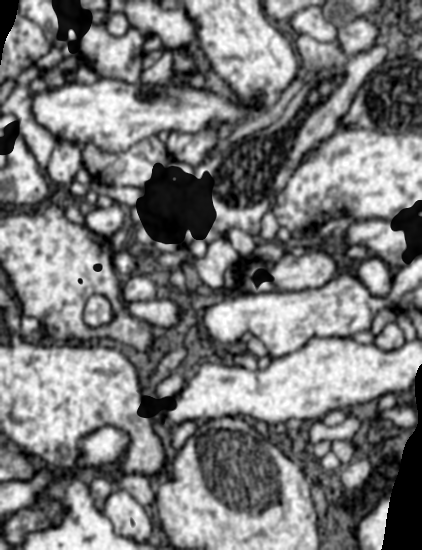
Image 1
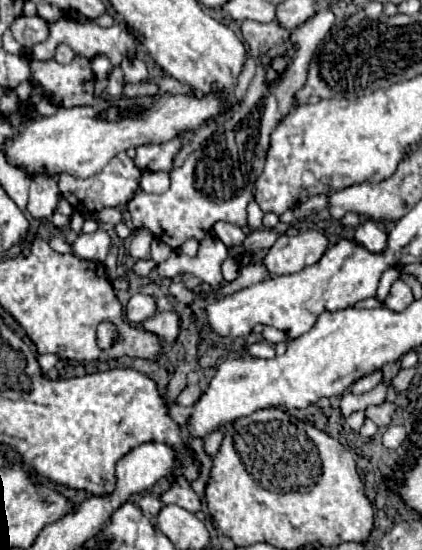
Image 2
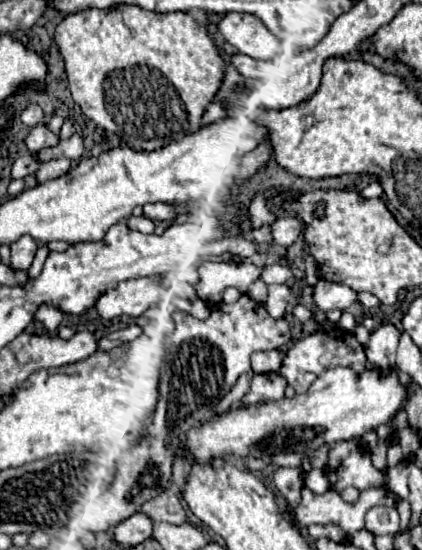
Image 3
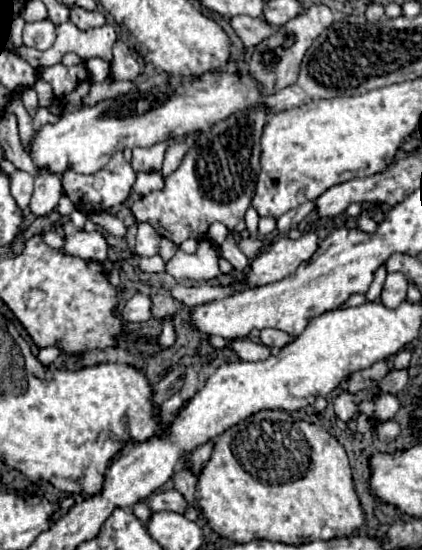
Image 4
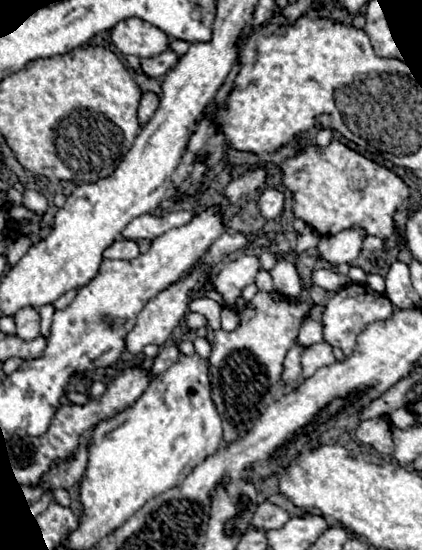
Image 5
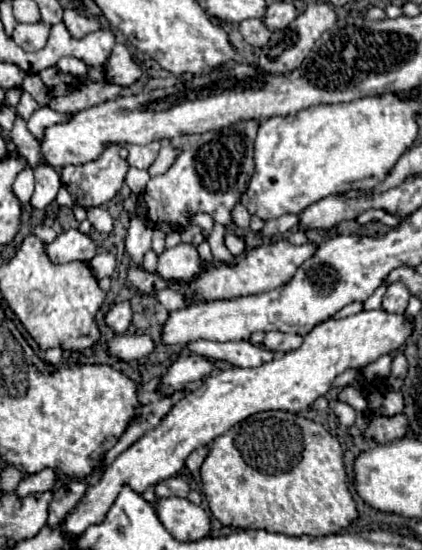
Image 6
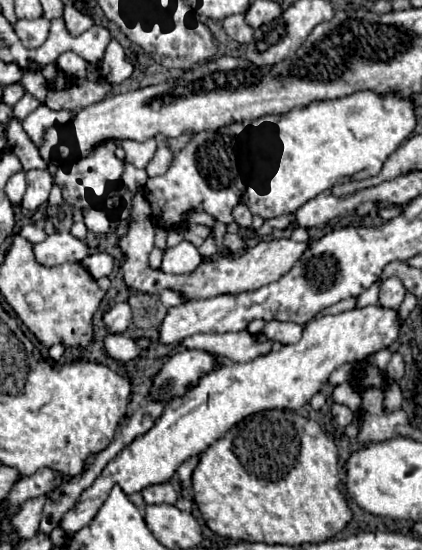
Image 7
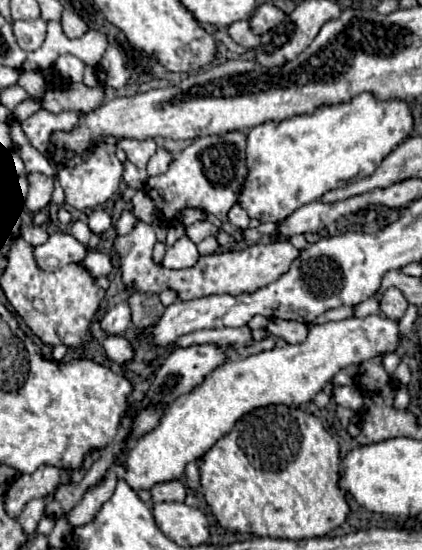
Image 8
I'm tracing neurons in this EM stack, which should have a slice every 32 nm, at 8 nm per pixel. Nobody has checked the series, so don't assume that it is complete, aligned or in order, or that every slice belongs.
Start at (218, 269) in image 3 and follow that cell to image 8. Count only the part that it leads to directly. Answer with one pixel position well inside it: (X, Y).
(185, 254)

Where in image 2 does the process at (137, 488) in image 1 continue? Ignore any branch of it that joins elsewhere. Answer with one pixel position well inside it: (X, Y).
(180, 494)

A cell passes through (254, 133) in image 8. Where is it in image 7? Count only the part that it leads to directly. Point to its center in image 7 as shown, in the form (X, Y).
(294, 158)

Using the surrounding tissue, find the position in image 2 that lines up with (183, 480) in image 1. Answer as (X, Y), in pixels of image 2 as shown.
(230, 481)

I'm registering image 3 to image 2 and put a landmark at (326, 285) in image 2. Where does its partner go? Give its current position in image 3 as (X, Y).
(93, 267)

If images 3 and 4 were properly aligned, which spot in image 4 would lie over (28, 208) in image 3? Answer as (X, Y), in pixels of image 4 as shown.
(391, 336)

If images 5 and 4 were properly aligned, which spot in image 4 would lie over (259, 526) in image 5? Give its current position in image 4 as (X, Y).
(261, 25)

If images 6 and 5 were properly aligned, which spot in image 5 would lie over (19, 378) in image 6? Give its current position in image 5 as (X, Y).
(345, 105)

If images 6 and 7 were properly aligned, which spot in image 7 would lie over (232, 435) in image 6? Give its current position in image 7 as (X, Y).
(229, 439)

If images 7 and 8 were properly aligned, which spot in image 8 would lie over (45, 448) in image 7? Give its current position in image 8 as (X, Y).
(46, 448)

